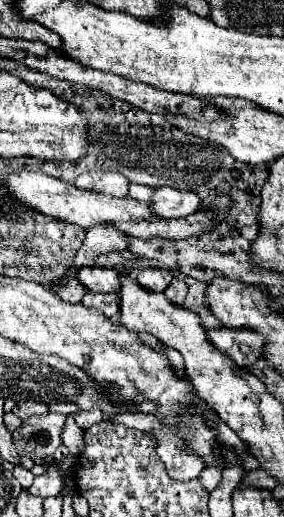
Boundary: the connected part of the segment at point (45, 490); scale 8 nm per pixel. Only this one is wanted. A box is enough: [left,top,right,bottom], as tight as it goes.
[27,468,61,498]

